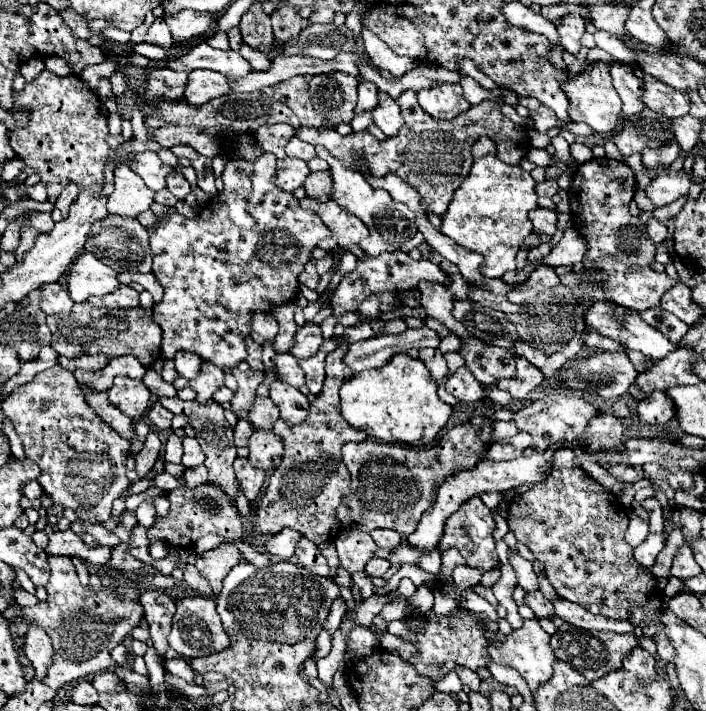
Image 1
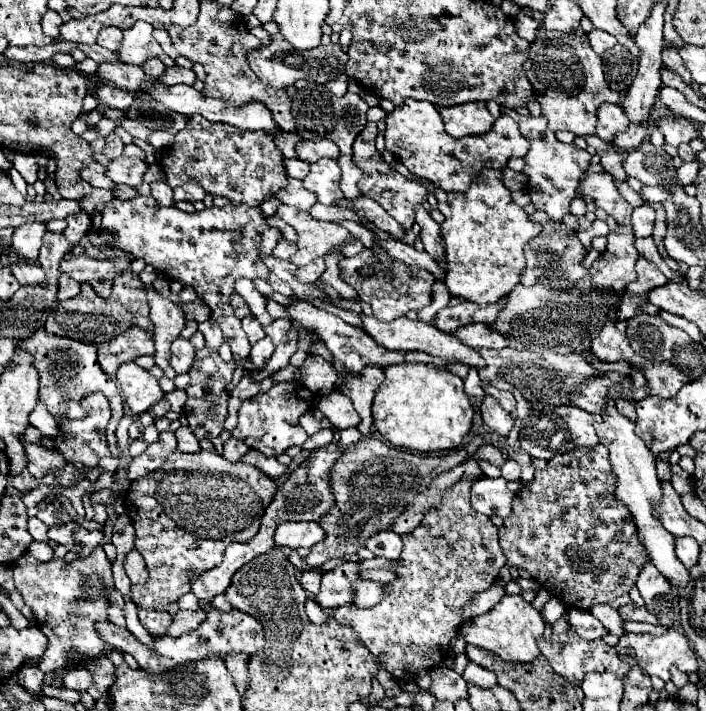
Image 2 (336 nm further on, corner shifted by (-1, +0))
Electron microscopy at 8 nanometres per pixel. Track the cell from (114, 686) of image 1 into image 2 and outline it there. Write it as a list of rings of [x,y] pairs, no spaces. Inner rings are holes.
[[[71,669],[63,677],[63,685],[75,691],[87,691],[93,685],[93,675],[87,669]]]

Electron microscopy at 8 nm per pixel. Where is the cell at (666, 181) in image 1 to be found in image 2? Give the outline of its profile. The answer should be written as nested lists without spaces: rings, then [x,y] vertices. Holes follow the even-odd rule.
[[[643,203],[633,209],[633,231],[635,237],[647,237],[653,233],[655,223],[655,209],[649,203]]]

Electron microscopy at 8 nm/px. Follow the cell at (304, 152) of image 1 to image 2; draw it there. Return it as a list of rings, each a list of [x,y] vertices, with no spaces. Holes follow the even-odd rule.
[[[301,141],[297,143],[297,157],[301,157],[307,163],[315,163],[317,159],[339,157],[339,147],[331,141]]]

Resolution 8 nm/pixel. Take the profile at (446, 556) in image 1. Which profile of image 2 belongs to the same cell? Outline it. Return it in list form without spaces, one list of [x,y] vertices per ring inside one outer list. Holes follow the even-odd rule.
[[[463,479],[455,483],[443,497],[441,507],[429,511],[421,525],[413,531],[403,535],[403,553],[401,553],[401,567],[397,571],[397,579],[389,585],[385,597],[369,609],[359,609],[357,605],[337,607],[333,611],[333,619],[341,625],[353,627],[357,631],[363,645],[375,655],[377,661],[399,681],[415,681],[421,669],[433,669],[441,665],[443,657],[449,651],[451,639],[457,635],[459,625],[463,623],[463,605],[473,601],[481,591],[485,591],[499,575],[499,569],[505,565],[505,555],[499,547],[497,527],[489,521],[487,515],[479,515],[469,505],[469,491],[471,481]]]

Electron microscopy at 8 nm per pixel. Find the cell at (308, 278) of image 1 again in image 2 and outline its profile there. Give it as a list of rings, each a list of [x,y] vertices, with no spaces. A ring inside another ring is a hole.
[[[281,239],[281,241],[277,243],[277,247],[273,249],[273,255],[279,257],[279,259],[289,259],[289,257],[295,255],[295,253],[297,253],[297,245],[291,243],[291,241],[287,241],[287,239]]]

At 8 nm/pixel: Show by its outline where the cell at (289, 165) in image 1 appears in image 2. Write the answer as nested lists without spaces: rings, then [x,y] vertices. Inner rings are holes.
[[[193,115],[183,131],[175,135],[173,147],[159,153],[159,165],[163,167],[169,187],[177,187],[187,179],[197,179],[213,197],[227,197],[233,203],[261,205],[271,199],[287,183],[283,153],[277,149],[271,135],[265,131],[243,131],[227,123],[211,123]]]

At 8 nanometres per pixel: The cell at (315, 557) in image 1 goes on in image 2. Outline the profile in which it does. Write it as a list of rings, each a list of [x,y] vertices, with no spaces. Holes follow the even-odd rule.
[[[303,571],[299,577],[299,583],[303,585],[303,589],[311,595],[317,595],[319,591],[319,583],[321,583],[321,573],[319,571]]]

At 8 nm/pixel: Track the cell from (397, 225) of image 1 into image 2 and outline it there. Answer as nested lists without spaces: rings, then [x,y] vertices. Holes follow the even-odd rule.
[[[319,159],[311,165],[311,173],[303,179],[303,187],[313,191],[323,205],[337,205],[343,199],[339,189],[341,169],[335,159]]]

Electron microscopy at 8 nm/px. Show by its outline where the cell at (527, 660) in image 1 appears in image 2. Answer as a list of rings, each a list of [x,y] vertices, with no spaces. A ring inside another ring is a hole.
[[[505,595],[491,611],[485,615],[473,617],[473,623],[463,629],[467,643],[487,649],[501,657],[507,663],[533,663],[533,659],[541,657],[537,647],[537,639],[545,631],[545,621],[537,609],[533,609],[521,595]]]

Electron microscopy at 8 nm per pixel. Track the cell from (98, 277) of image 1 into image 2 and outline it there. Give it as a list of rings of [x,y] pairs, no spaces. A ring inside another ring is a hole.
[[[61,273],[61,277],[59,277],[59,293],[57,293],[57,299],[71,299],[71,297],[75,297],[75,295],[79,295],[81,293],[81,285],[77,283],[77,281],[73,281],[73,279],[69,279],[69,275],[65,275],[65,273]]]

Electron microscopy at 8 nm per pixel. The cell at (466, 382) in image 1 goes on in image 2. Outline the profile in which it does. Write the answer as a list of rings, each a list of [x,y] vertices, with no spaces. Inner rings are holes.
[[[485,395],[485,399],[479,401],[477,407],[485,425],[489,425],[499,435],[509,435],[513,427],[513,417],[497,403],[497,399],[493,399],[491,395]]]

